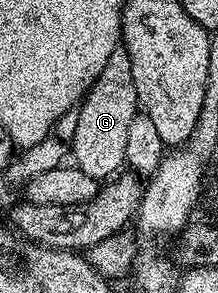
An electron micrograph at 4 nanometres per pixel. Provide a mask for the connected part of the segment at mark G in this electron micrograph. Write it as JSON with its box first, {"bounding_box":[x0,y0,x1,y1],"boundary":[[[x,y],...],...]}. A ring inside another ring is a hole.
{"bounding_box":[70,47,140,182],"boundary":[[[117,47],[109,54],[105,70],[92,82],[77,108],[77,130],[70,142],[70,159],[74,167],[80,168],[94,180],[103,182],[114,177],[124,167],[127,155],[125,141],[129,134],[129,122],[140,111],[137,86],[133,86],[132,67],[129,54]]]}

